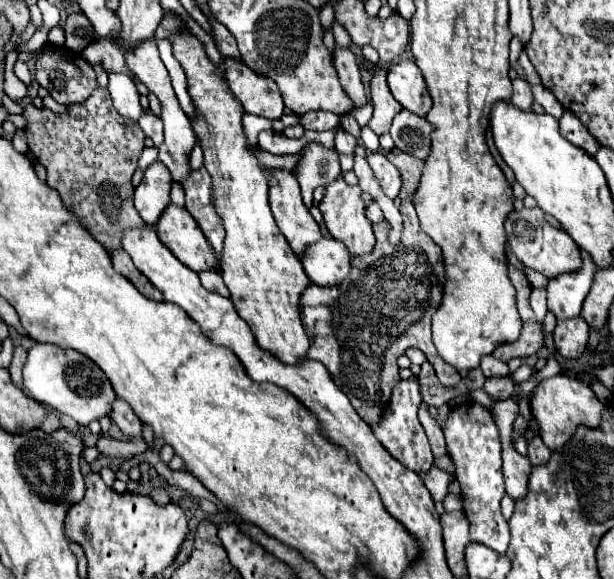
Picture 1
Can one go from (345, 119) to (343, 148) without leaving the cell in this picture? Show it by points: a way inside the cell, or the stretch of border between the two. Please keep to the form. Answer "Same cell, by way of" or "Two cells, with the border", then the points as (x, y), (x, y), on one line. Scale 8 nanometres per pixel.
Two cells, with the border (342, 128), (346, 132), (352, 134), (352, 136), (355, 136), (357, 139)

